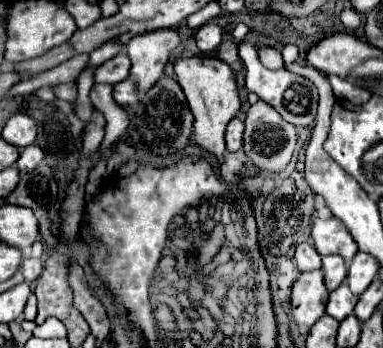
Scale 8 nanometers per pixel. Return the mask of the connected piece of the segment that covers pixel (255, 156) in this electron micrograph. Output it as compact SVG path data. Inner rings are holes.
M258 101L248 109L246 121L244 121L246 129L244 129L244 141L242 141L242 151L248 153L248 159L266 173L278 173L282 169L286 169L286 165L292 159L294 147L296 147L296 129L286 123L280 113L276 109L272 109L268 103Z

